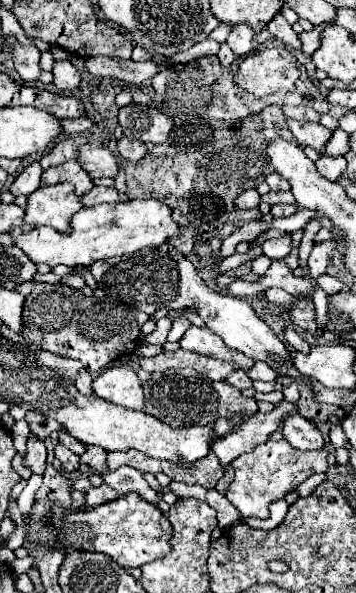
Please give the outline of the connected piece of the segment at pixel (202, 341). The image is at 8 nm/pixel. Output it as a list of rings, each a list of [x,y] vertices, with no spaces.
[[[191,326],[183,338],[179,340],[181,348],[183,350],[191,350],[191,352],[197,352],[197,354],[205,354],[205,356],[211,356],[211,358],[217,358],[217,360],[227,360],[227,362],[233,362],[237,368],[241,370],[251,370],[253,368],[253,360],[247,358],[245,354],[239,354],[237,350],[231,350],[225,346],[225,342],[213,334],[213,330],[209,328],[197,328],[197,326]]]

